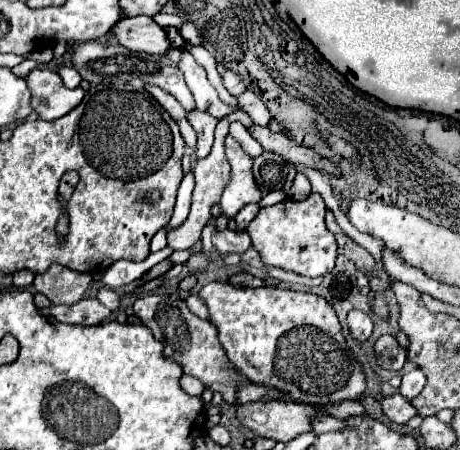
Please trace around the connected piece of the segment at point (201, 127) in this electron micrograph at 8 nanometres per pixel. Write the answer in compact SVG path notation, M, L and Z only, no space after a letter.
M191 110L187 114L191 126L195 128L197 132L197 158L203 158L203 154L207 154L211 150L211 144L213 144L213 130L215 130L215 124L217 124L217 118L201 112L201 110Z

